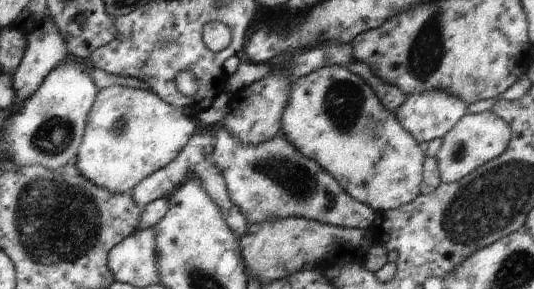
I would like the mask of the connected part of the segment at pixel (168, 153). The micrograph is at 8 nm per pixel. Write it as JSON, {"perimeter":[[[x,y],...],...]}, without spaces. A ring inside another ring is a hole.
{"perimeter":[[[110,86],[98,91],[91,107],[87,126],[82,136],[76,156],[76,167],[80,175],[95,186],[108,190],[111,194],[125,194],[131,191],[144,178],[173,162],[189,139],[195,134],[197,126],[180,109],[171,106],[159,96],[145,89]]]}

